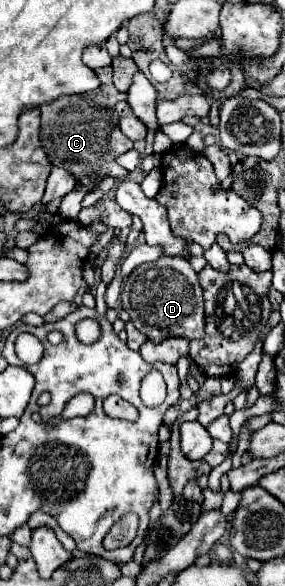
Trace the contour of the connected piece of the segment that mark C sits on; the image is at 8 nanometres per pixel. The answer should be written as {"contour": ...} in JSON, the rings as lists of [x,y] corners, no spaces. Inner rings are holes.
{"contour":[[[111,66],[97,68],[95,74],[101,80],[101,86],[95,92],[59,96],[57,100],[41,106],[41,144],[47,158],[55,166],[67,168],[75,180],[85,184],[89,190],[93,190],[97,182],[107,176],[125,178],[129,172],[123,170],[115,158],[133,148],[133,142],[119,132],[119,116],[115,116],[115,104],[125,100],[127,94],[115,90],[111,82]]]}

